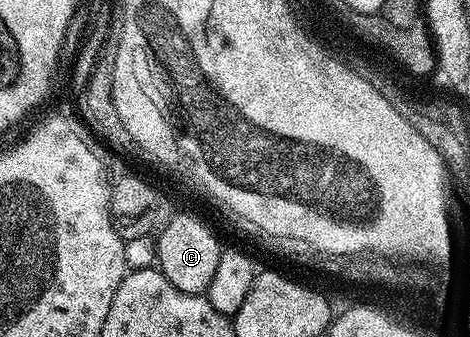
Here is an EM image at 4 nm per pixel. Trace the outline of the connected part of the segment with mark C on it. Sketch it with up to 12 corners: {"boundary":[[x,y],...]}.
{"boundary":[[193,214],[156,231],[155,266],[179,292],[205,294],[222,243]]}

